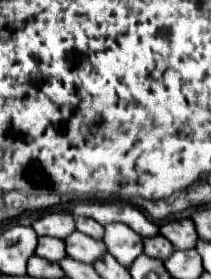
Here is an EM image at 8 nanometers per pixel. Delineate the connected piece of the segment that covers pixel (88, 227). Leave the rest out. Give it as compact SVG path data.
M76 217L76 229L90 235L92 239L102 239L104 237L104 227L88 217Z

